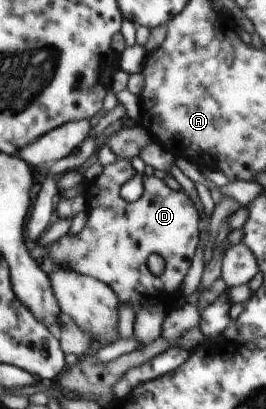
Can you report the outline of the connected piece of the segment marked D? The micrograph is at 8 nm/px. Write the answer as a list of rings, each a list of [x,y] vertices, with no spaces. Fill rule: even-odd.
[[[117,158],[115,162],[104,165],[102,172],[96,179],[88,182],[83,193],[87,199],[88,221],[85,227],[70,241],[57,240],[51,243],[51,261],[58,267],[71,269],[75,273],[87,275],[102,281],[111,287],[121,304],[131,307],[135,314],[146,302],[157,300],[171,307],[171,301],[176,302],[182,295],[181,285],[188,273],[191,260],[195,257],[199,245],[199,229],[201,225],[201,211],[195,207],[191,198],[182,191],[169,188],[159,174],[144,177],[144,192],[134,202],[127,202],[121,197],[121,186],[135,177],[137,171],[126,158]],[[157,253],[165,261],[162,275],[155,276],[147,266],[147,257]]]

